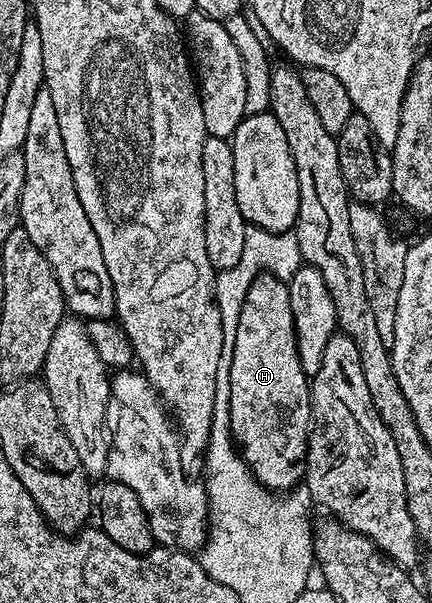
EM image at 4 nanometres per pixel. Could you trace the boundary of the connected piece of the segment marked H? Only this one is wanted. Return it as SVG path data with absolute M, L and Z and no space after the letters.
M261 273L244 298L234 349L230 361L230 425L232 437L254 477L269 491L283 493L303 480L308 454L308 430L312 427L312 388L310 376L302 369L296 344L296 322L290 309L289 284L277 275Z

